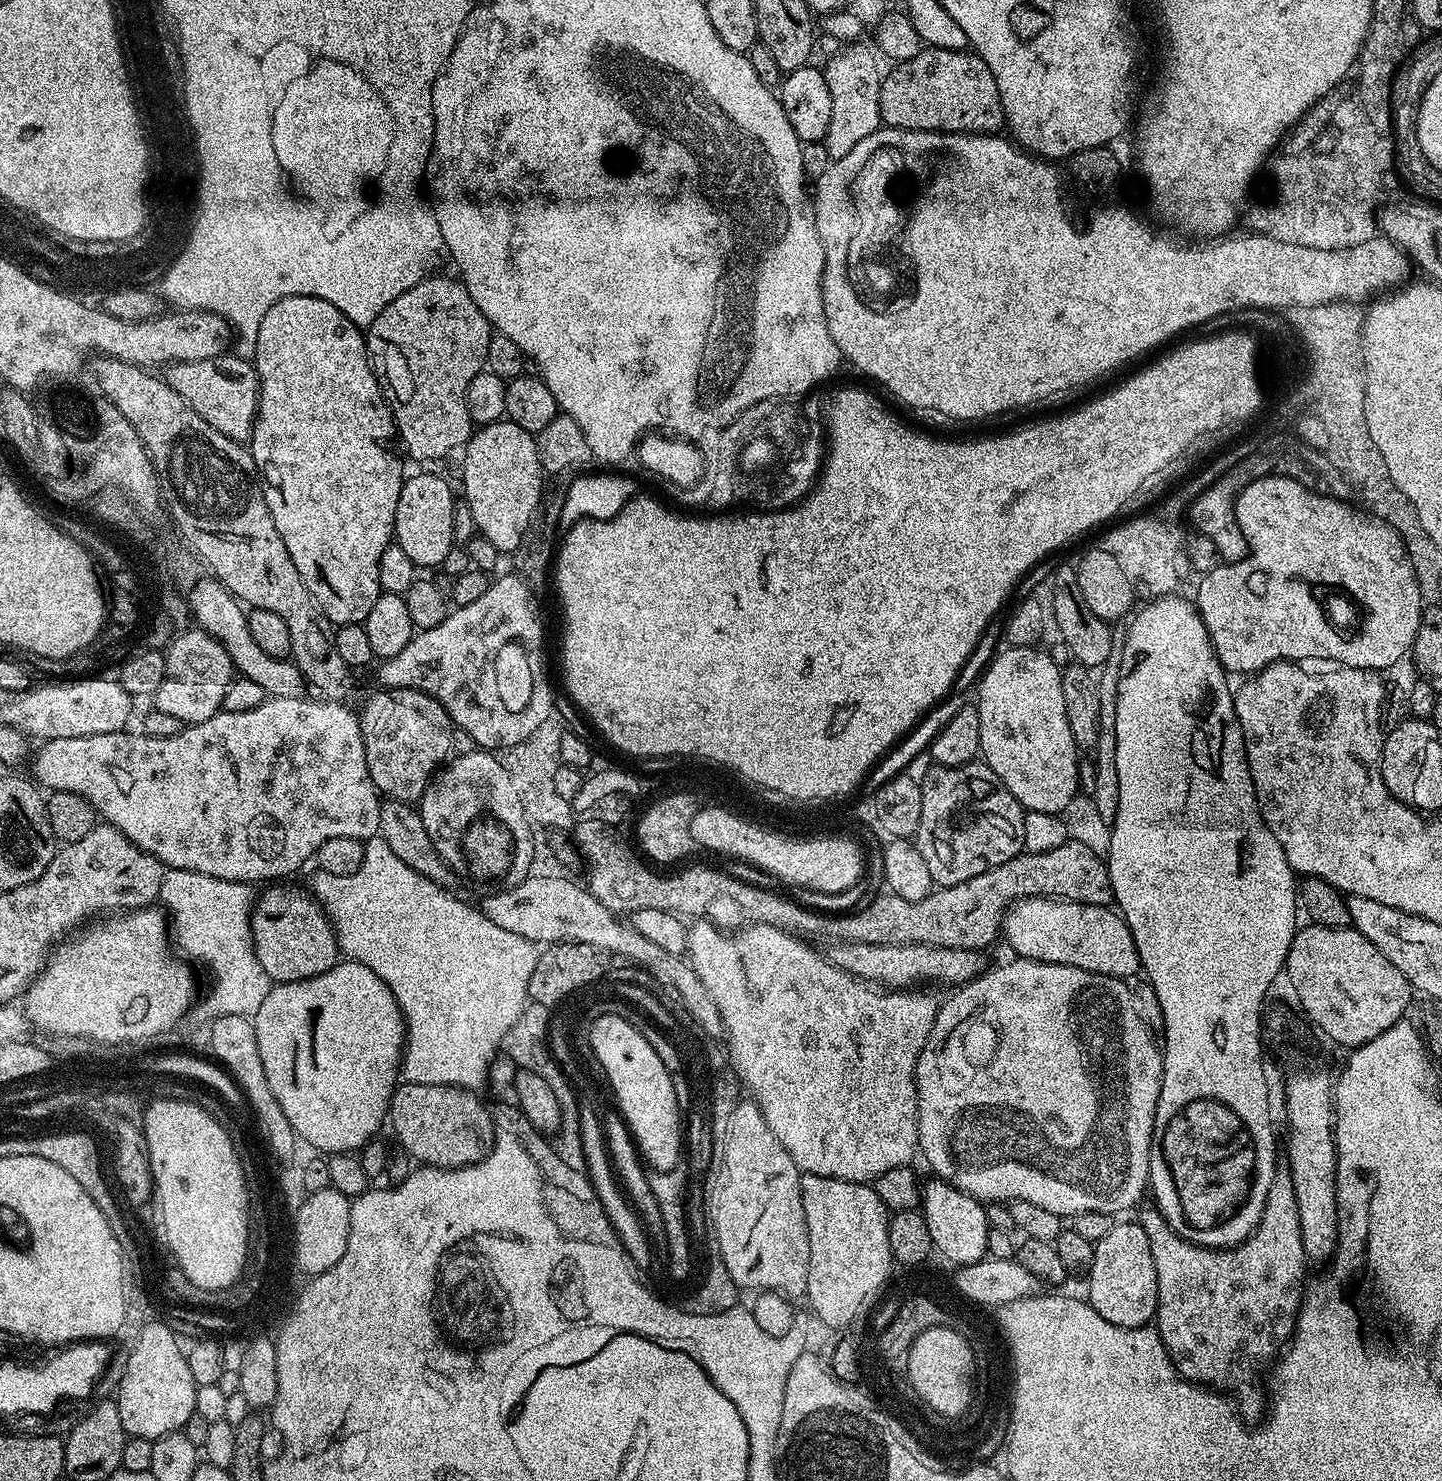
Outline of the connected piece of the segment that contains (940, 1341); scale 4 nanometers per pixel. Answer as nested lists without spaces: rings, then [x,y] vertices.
[[[931,1328],[918,1338],[914,1338],[914,1346],[910,1346],[910,1358],[908,1359],[907,1378],[911,1385],[911,1391],[924,1396],[925,1402],[937,1404],[940,1412],[954,1412],[954,1404],[964,1402],[964,1372],[968,1372],[968,1366],[975,1362],[969,1337],[963,1336],[963,1331],[954,1328]]]

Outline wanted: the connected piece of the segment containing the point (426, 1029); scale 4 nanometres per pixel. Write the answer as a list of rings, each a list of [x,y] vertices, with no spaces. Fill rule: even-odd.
[[[373,838],[364,846],[364,857],[362,866],[354,874],[345,876],[335,876],[326,874],[319,870],[313,871],[311,895],[314,897],[317,905],[328,915],[328,920],[332,923],[332,928],[336,931],[334,943],[340,947],[341,953],[349,960],[355,960],[358,964],[365,964],[378,978],[386,982],[386,986],[394,994],[394,998],[400,1007],[400,1013],[404,1016],[406,1025],[406,1043],[402,1053],[402,1076],[410,1084],[427,1084],[429,1081],[448,1080],[452,1083],[479,1084],[483,1079],[485,1064],[488,1057],[492,1054],[496,1042],[500,1037],[507,1037],[512,1025],[517,1022],[520,1014],[524,1010],[524,986],[527,983],[528,973],[532,971],[533,950],[529,947],[532,941],[522,938],[518,934],[510,934],[510,930],[501,930],[499,926],[494,926],[490,918],[486,918],[479,907],[467,904],[464,900],[459,900],[456,896],[451,896],[447,887],[430,882],[422,874],[410,870],[390,846],[379,838]]]

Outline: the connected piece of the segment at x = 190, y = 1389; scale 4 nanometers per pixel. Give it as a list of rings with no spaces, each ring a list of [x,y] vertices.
[[[145,1324],[126,1362],[126,1374],[122,1374],[120,1388],[114,1397],[125,1433],[153,1441],[159,1436],[181,1431],[196,1411],[197,1387],[190,1374],[185,1345],[180,1345],[179,1338],[166,1325]]]

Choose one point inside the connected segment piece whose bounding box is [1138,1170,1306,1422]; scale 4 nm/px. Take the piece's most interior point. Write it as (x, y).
(1220, 1311)

